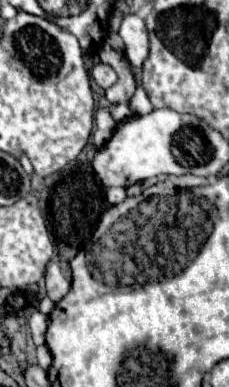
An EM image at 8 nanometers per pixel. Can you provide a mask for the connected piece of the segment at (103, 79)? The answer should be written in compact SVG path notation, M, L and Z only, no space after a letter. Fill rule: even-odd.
M98 63L94 69L92 69L92 79L102 87L102 89L108 89L116 83L116 73L112 67L104 65L104 63Z

